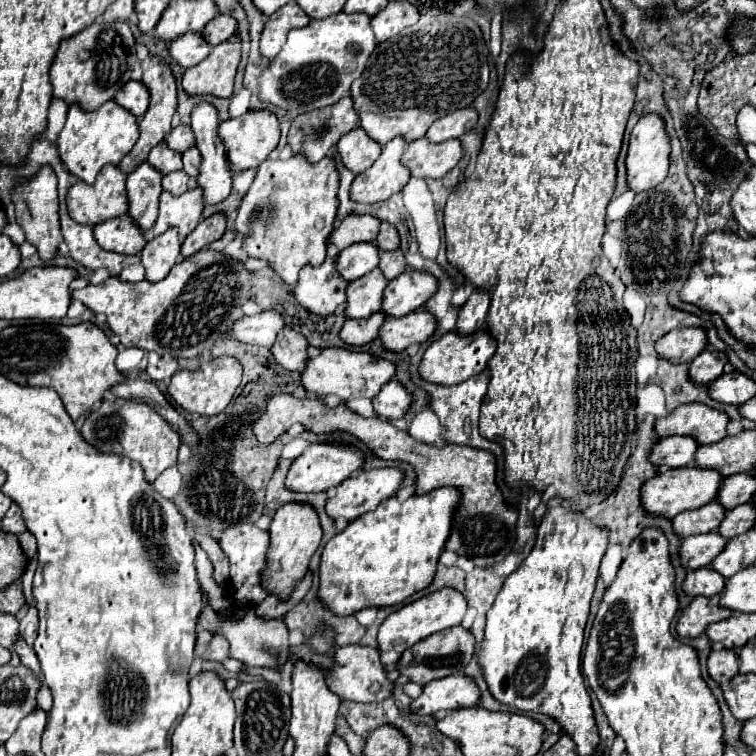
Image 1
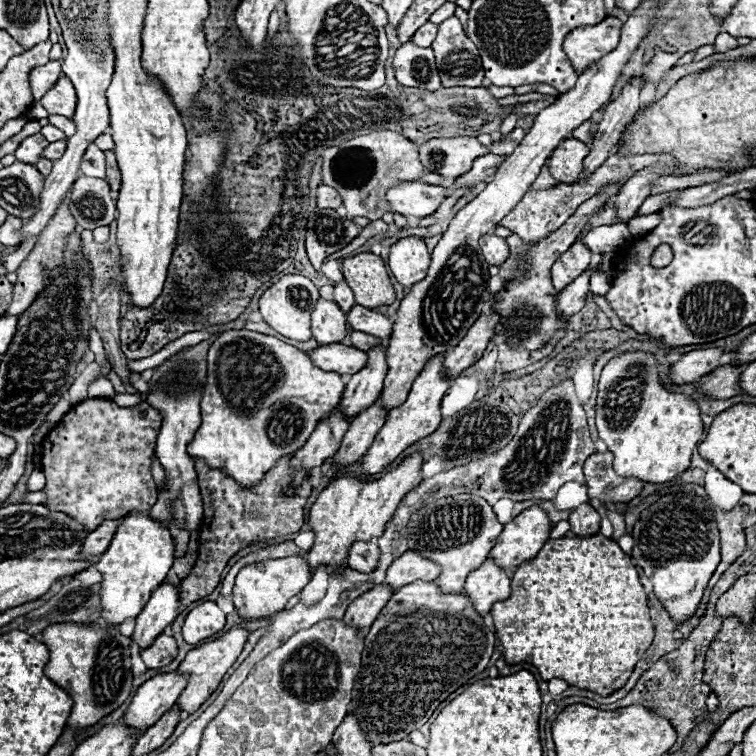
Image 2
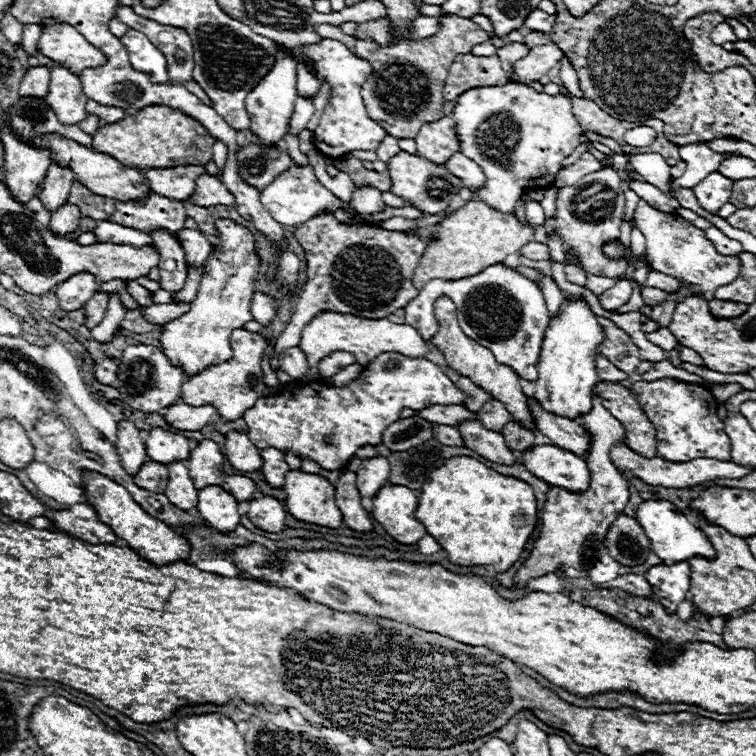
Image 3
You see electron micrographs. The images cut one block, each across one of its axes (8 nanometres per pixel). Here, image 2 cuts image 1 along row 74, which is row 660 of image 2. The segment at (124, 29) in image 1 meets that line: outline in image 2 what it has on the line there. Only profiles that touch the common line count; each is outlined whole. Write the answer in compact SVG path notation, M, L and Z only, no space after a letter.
M54 624L46 628L44 644L50 650L50 662L44 674L64 688L72 698L72 714L68 726L78 734L104 716L114 712L132 690L132 664L130 664L130 638L122 636L118 628L88 628L88 624Z

